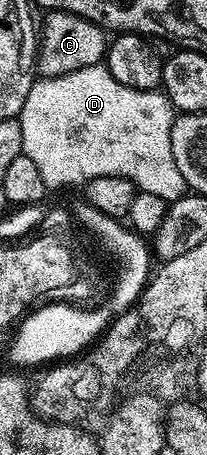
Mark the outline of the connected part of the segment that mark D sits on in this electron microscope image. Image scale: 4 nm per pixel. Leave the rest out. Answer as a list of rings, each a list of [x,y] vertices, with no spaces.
[[[100,62],[85,66],[85,70],[73,70],[73,74],[36,79],[17,119],[21,126],[23,155],[33,158],[48,189],[67,188],[70,184],[83,186],[98,176],[120,176],[136,184],[138,191],[157,194],[157,198],[170,202],[179,200],[188,191],[181,170],[177,170],[177,162],[173,162],[171,127],[176,115],[166,92],[142,92],[121,86],[121,82],[109,74],[106,63]]]

